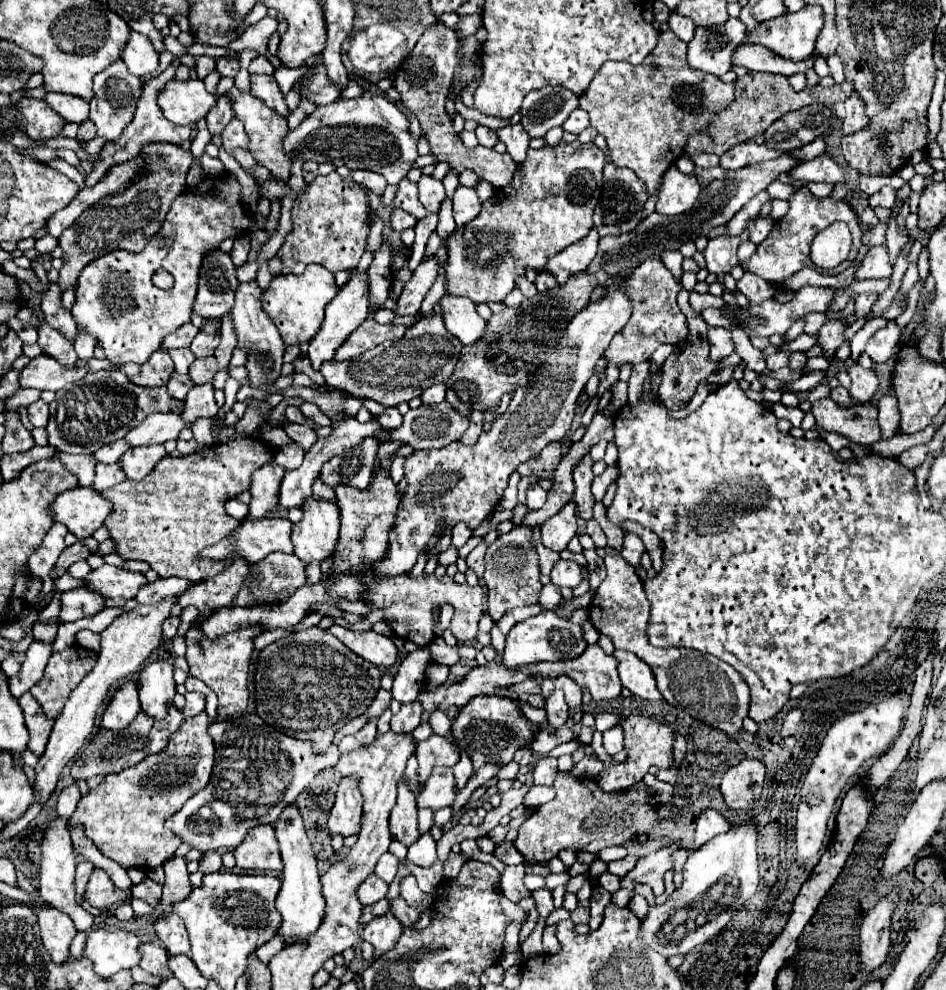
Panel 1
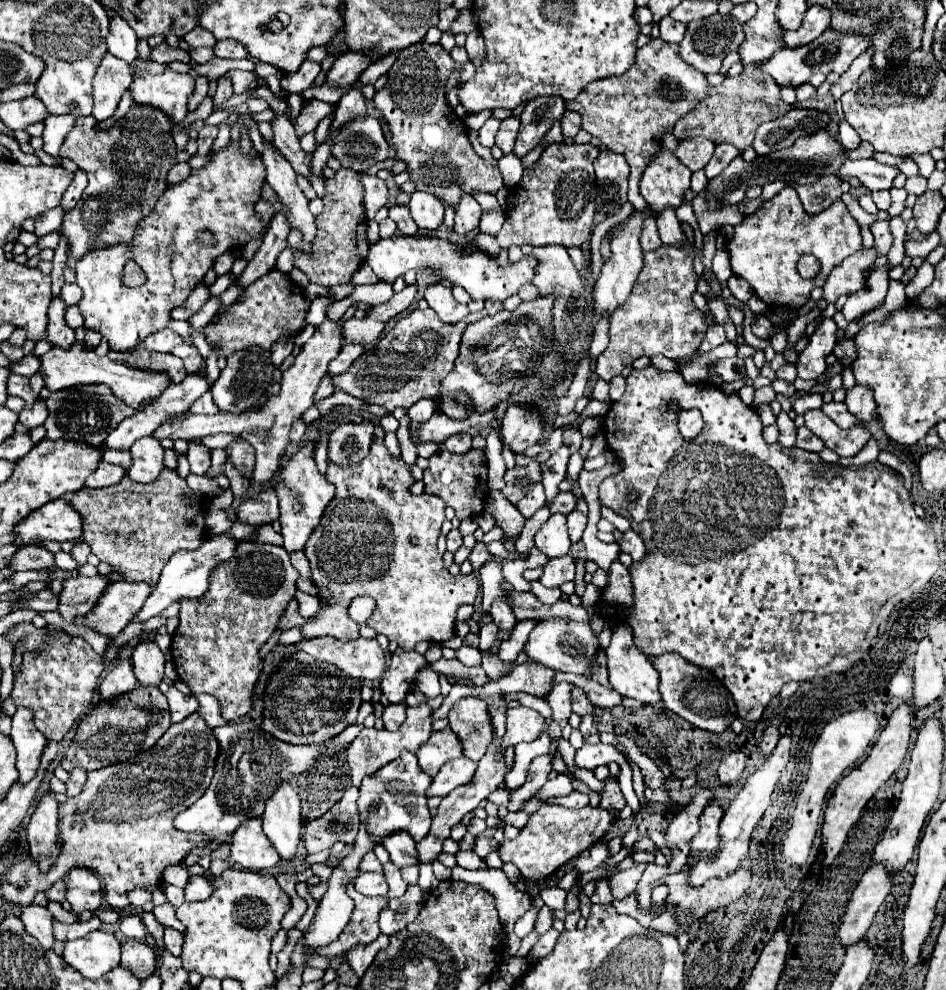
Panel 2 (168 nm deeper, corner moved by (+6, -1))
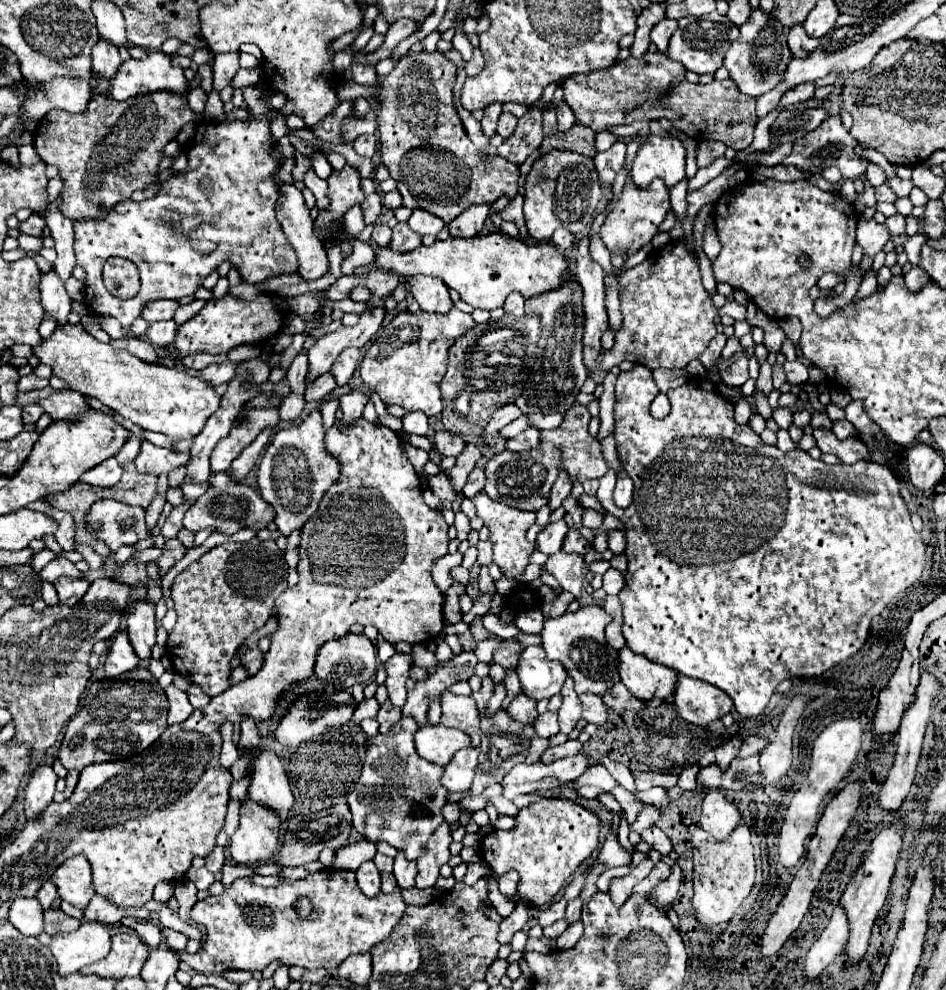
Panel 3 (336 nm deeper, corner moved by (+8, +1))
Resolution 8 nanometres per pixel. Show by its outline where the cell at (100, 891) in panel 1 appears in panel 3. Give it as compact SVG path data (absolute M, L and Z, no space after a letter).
M77 855L63 861L51 875L51 881L57 885L59 897L63 901L79 909L87 907L93 895L93 885L91 885L91 867L85 857Z

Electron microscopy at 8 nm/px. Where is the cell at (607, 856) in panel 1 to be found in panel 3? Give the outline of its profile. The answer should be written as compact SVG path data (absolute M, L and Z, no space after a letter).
M579 753L573 757L563 757L553 763L535 763L515 765L503 779L503 795L513 799L515 795L523 793L537 793L537 791L551 791L567 781L575 781L587 769L587 759Z

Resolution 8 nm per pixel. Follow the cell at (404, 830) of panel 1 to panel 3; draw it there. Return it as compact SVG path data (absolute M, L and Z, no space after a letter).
M399 851L397 857L395 857L393 875L395 875L395 879L397 879L397 887L399 887L399 889L413 889L415 877L417 877L415 861L407 861L405 855Z

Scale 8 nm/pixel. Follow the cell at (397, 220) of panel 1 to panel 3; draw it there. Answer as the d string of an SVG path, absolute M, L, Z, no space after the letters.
M375 223L375 227L373 227L373 241L379 247L387 247L389 241L391 241L391 227L385 225L385 223Z

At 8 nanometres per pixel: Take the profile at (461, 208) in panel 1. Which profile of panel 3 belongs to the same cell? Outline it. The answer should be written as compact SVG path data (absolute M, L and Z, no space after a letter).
M501 197L493 204L475 204L469 209L465 209L465 213L461 213L459 217L455 217L453 223L449 223L449 233L451 237L459 237L459 239L471 239L477 237L479 231L483 229L485 219L489 214L500 211L509 203L507 197Z

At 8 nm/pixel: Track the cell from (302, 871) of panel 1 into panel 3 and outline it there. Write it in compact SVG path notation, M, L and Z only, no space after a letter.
M263 749L249 777L249 799L275 809L281 815L281 821L285 821L295 803L295 797L279 757L271 749Z

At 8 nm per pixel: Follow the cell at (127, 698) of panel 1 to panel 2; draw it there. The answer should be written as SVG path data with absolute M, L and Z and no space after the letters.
M117 661L115 667L105 675L105 679L99 687L99 695L101 695L101 701L107 701L107 699L115 699L127 691L133 691L135 687L137 687L137 679L133 675L131 661Z

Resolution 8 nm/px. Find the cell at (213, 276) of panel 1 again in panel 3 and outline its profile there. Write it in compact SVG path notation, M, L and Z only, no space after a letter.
M153 301L145 305L141 317L145 321L167 321L167 319L173 319L177 307L179 307L177 301Z

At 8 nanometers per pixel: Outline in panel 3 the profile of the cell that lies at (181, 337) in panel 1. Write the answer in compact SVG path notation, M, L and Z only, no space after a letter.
M173 319L171 321L157 321L157 323L149 325L145 335L147 335L147 341L153 343L155 347L165 347L173 341L175 329L177 329L177 325Z

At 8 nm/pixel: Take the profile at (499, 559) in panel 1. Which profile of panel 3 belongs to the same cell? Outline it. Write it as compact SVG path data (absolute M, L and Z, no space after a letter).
M538 607L522 609L515 615L515 625L527 634L539 634L543 629L544 616Z

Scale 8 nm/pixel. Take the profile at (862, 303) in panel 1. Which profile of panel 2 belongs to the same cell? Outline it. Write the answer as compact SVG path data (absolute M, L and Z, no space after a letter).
M825 317L823 323L815 329L815 333L809 337L807 347L799 353L797 359L797 375L801 379L819 379L827 369L827 355L833 353L837 343L837 323L833 317Z

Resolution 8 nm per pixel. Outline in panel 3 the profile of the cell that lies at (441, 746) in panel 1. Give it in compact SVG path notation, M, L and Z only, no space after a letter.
M423 725L415 733L417 753L437 765L447 765L451 757L469 745L467 733L459 729L449 729L445 725Z

